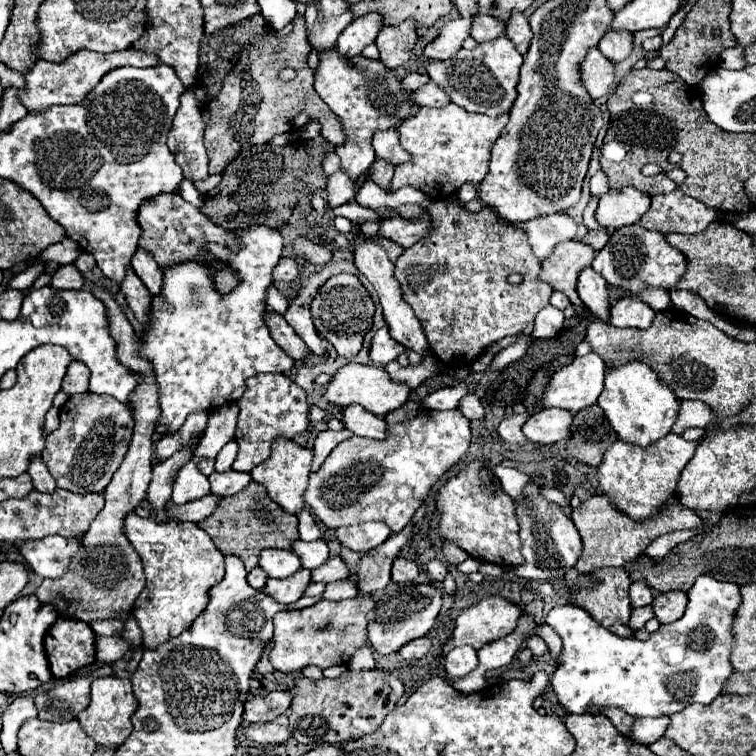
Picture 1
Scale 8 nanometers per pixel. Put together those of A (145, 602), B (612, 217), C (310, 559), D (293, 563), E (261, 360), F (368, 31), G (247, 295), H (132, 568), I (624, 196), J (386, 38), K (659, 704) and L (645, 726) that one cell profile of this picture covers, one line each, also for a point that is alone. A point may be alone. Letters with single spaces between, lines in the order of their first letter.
A
B I
C
D
E G
F
H
J
K
L

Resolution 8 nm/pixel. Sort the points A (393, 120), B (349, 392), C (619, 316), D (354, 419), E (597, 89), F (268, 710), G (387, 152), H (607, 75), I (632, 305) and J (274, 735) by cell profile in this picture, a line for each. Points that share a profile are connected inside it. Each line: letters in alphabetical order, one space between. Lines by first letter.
A
B
C I
D
E H
F
G
J

